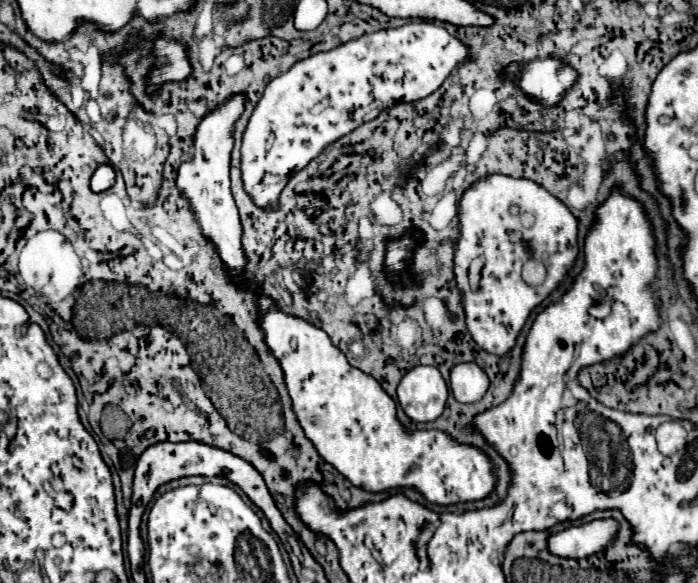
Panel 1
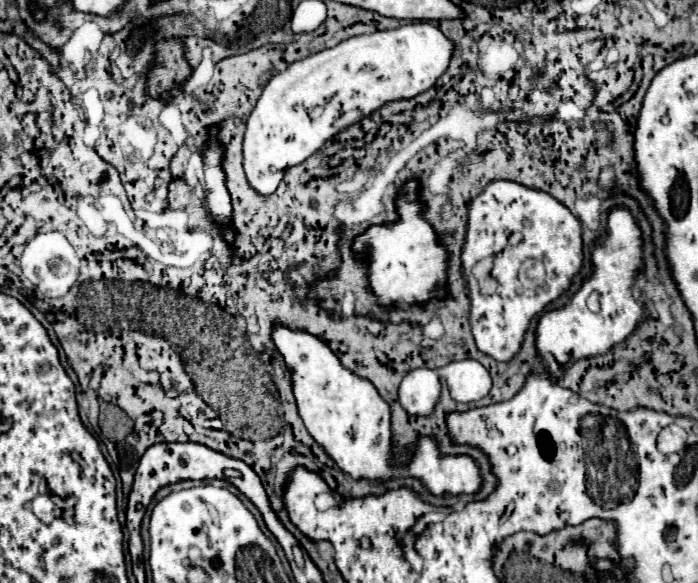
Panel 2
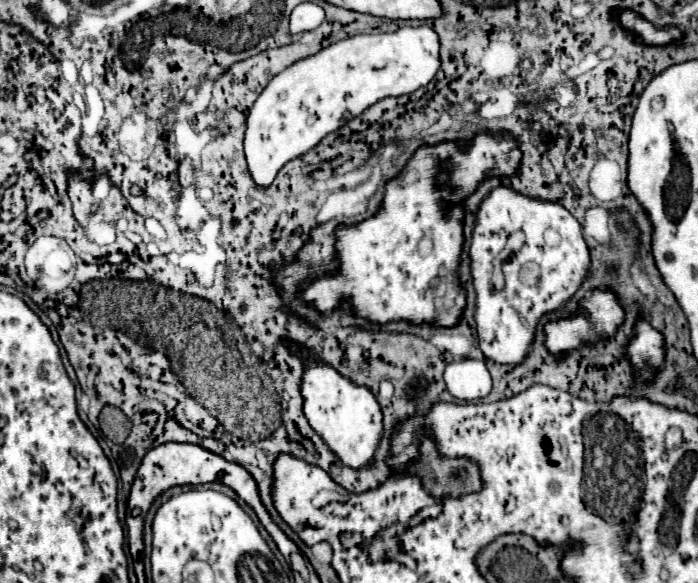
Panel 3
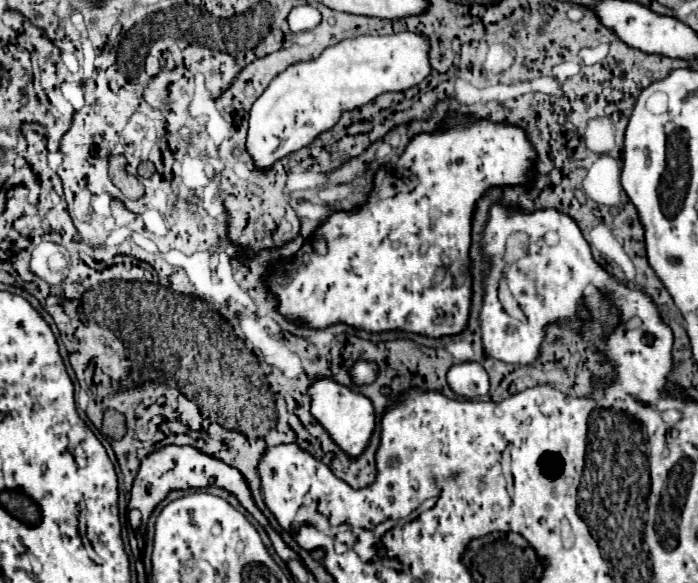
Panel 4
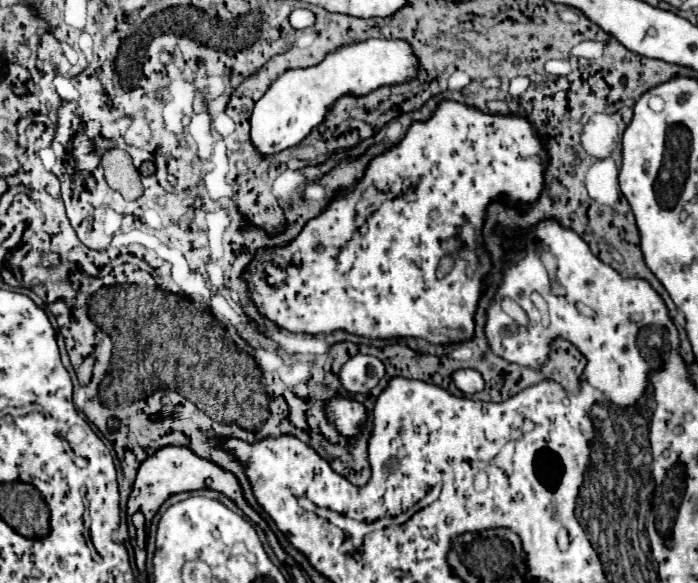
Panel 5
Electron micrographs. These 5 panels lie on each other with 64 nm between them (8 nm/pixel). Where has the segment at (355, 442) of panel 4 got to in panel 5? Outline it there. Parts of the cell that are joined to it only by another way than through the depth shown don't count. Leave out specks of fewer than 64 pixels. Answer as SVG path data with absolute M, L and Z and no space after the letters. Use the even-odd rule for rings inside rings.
M338 396L338 398L332 398L326 404L326 408L328 408L330 420L336 424L336 428L344 436L348 436L348 440L356 440L358 426L366 420L364 406L348 396Z

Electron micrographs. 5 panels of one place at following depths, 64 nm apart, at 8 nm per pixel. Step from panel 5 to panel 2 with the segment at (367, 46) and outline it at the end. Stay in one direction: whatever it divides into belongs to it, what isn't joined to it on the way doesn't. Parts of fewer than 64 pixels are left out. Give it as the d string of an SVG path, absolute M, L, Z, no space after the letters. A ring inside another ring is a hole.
M410 22L396 30L384 30L364 36L354 36L342 40L334 48L316 52L308 58L302 58L290 64L284 72L272 76L266 84L260 100L256 102L244 134L244 170L246 178L260 194L272 194L282 178L282 172L274 170L272 164L300 164L308 156L312 156L328 138L336 136L350 124L358 122L352 120L348 114L368 116L378 110L382 104L400 98L412 98L436 84L436 80L444 74L446 66L450 64L454 44L438 30L438 26L430 22Z

